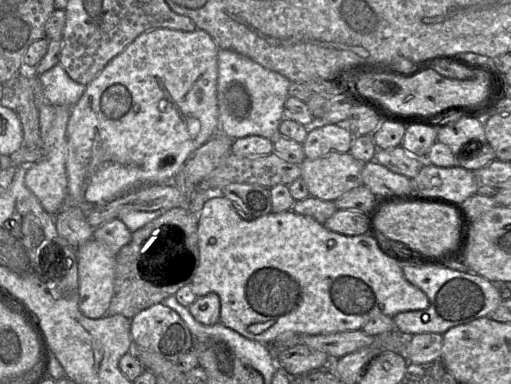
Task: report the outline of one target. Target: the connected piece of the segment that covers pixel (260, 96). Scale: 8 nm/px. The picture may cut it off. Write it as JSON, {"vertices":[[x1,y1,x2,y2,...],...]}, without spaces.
{"vertices":[[220,49,218,54,217,100,219,130,232,139,257,135,275,139,283,120,284,104,291,82,239,53]]}

